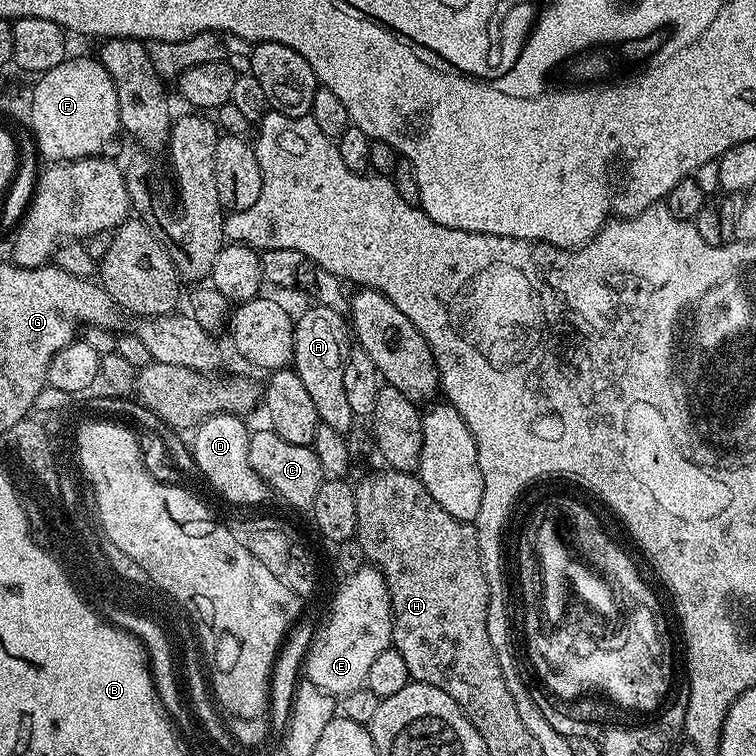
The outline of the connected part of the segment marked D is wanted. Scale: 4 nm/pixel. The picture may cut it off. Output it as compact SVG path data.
M218 414L208 416L201 424L197 424L192 436L192 456L196 459L195 471L211 476L212 483L220 488L224 495L230 498L228 504L260 504L270 489L258 474L254 474L254 466L250 466L250 450L248 437L250 428L244 425L245 421L239 416Z

